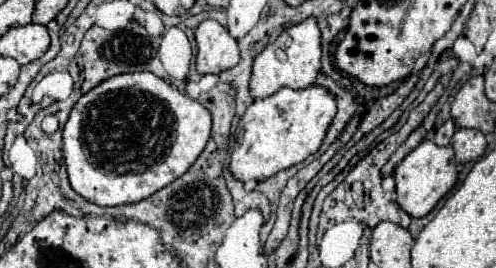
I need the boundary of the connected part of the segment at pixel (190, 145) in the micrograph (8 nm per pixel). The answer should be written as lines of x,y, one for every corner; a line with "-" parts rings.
150,71
122,73
104,79
78,99
64,125
62,151
70,185
78,195
96,205
110,207
138,203
190,169
210,139
210,127
212,117
204,105
180,93
176,87

